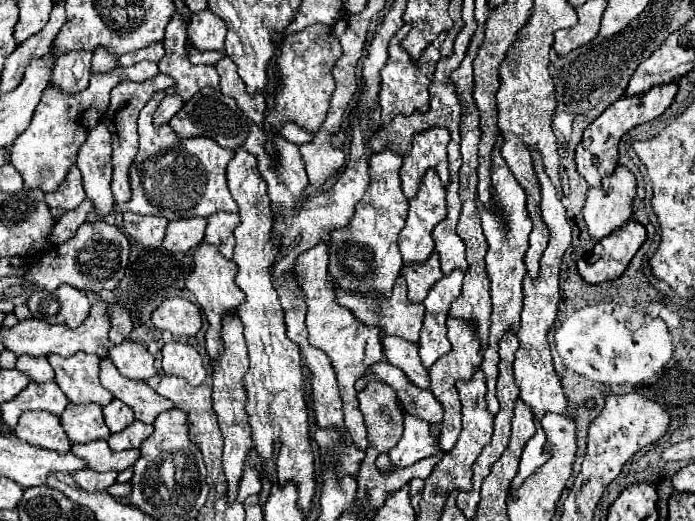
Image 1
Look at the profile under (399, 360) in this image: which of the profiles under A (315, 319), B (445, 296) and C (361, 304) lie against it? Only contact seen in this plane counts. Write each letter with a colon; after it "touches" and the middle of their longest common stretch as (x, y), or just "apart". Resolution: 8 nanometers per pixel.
A: touches (382, 346)
B: touches (421, 358)
C: touches (401, 337)

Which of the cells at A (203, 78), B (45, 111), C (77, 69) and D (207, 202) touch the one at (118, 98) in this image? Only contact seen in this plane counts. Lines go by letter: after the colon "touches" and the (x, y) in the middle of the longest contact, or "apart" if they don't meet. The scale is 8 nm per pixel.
A: touches (169, 77)
B: touches (120, 83)
C: apart
D: touches (138, 145)

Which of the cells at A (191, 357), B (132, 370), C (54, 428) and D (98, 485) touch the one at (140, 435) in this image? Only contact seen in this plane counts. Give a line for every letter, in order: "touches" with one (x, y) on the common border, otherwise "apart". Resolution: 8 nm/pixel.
A: apart
B: apart
C: apart
D: apart

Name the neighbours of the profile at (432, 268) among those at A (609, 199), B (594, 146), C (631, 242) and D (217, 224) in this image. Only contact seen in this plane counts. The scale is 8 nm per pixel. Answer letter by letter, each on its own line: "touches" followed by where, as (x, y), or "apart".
A: apart
B: apart
C: apart
D: apart

